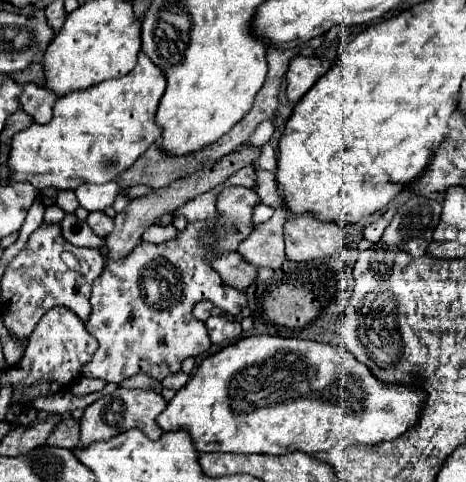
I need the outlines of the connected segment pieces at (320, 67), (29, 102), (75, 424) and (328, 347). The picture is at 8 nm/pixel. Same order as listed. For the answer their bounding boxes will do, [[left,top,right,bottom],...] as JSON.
[[287,57,331,103],[19,83,57,123],[47,417,79,449],[157,335,427,455]]

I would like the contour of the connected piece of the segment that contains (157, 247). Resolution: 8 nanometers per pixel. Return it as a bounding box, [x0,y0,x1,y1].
[81,187,261,383]

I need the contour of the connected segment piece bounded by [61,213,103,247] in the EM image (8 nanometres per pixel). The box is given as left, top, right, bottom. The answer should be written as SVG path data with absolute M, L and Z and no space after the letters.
M73 213L65 215L65 219L61 221L61 227L63 227L65 239L77 247L99 247L99 245L103 245L103 239L97 237L89 229L89 225L85 221L79 221Z

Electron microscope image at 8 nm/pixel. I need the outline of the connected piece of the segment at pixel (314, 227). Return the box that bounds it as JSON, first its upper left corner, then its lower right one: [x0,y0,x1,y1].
[285,213,341,261]

